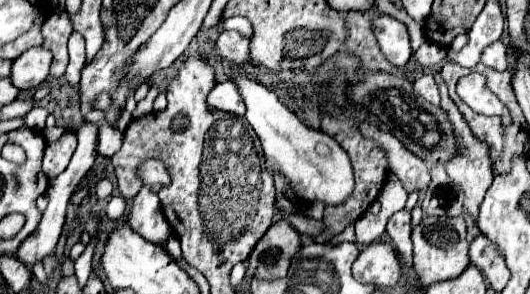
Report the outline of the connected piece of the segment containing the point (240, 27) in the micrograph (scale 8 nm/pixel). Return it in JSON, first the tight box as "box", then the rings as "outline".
{"box":[222,16,253,39],"outline":[[[235,16],[225,19],[222,22],[222,28],[224,30],[234,29],[240,32],[243,37],[251,39],[253,36],[253,27],[250,21],[241,16]]]}

